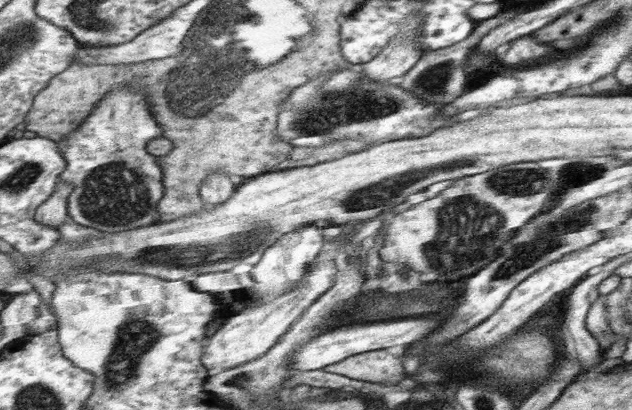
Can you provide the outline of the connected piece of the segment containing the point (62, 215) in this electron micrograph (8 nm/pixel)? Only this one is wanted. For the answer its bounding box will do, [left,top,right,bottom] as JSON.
[37,179,75,230]

